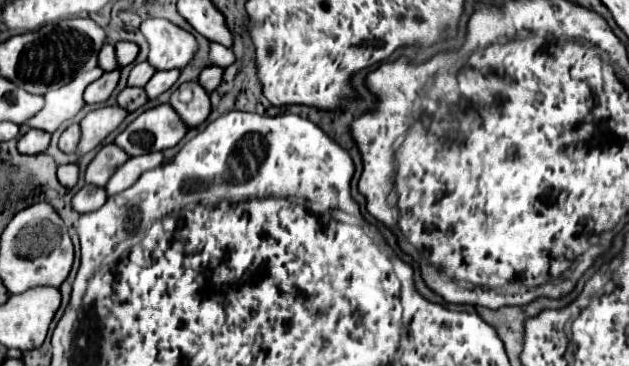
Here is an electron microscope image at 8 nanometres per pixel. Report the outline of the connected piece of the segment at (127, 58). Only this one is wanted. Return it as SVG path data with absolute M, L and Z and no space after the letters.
M118 41L116 43L116 59L118 59L118 65L124 67L128 63L132 63L138 55L138 45L132 43L132 41Z

